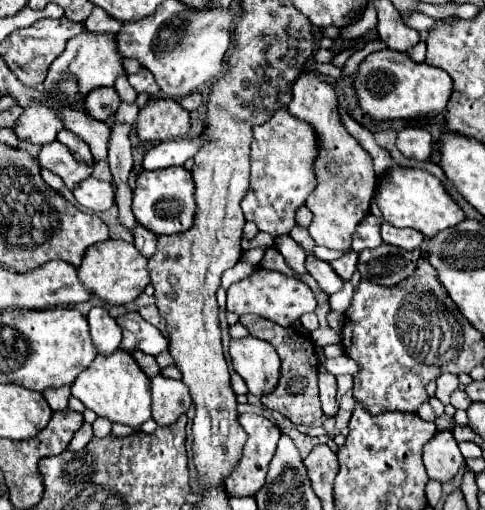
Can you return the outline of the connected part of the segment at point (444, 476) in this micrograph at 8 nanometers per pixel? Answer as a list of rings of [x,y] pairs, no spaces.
[[[445,430],[425,444],[423,462],[425,462],[429,478],[445,484],[453,480],[453,476],[463,468],[465,458],[461,456],[453,434]]]

